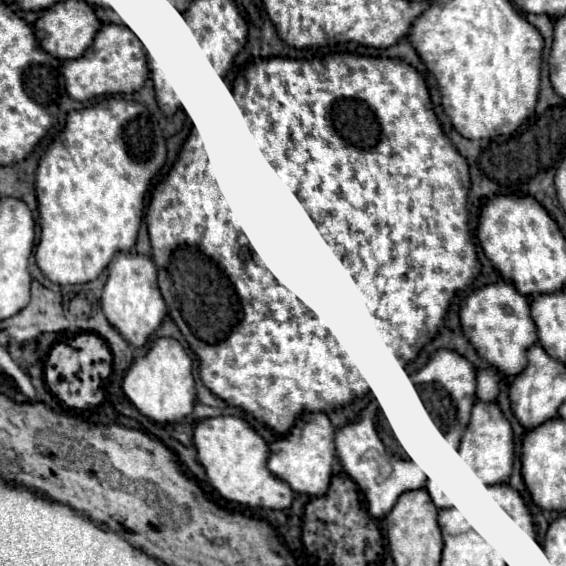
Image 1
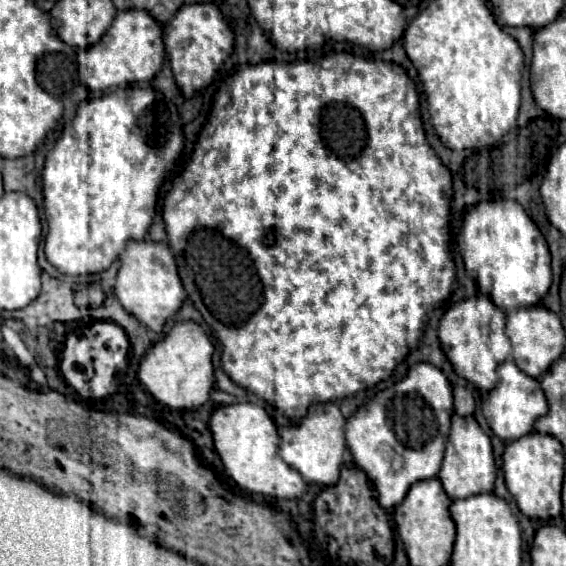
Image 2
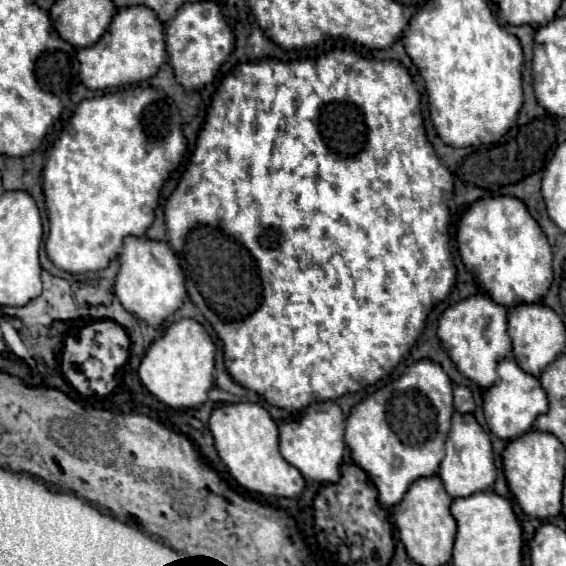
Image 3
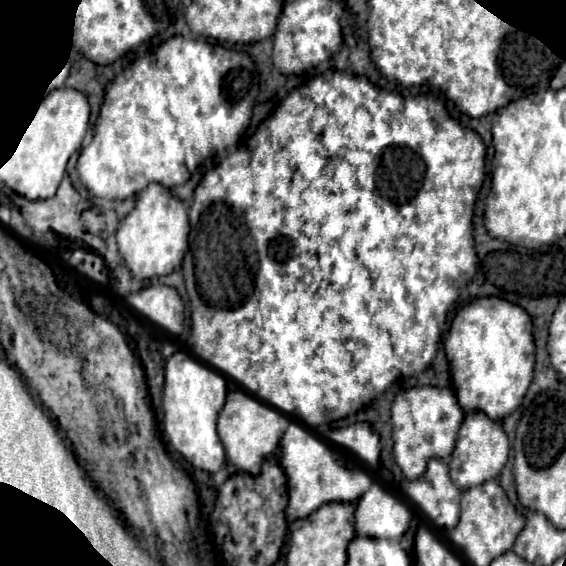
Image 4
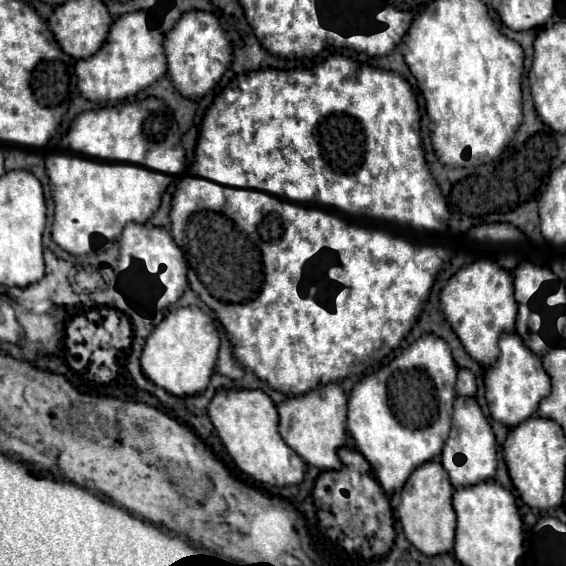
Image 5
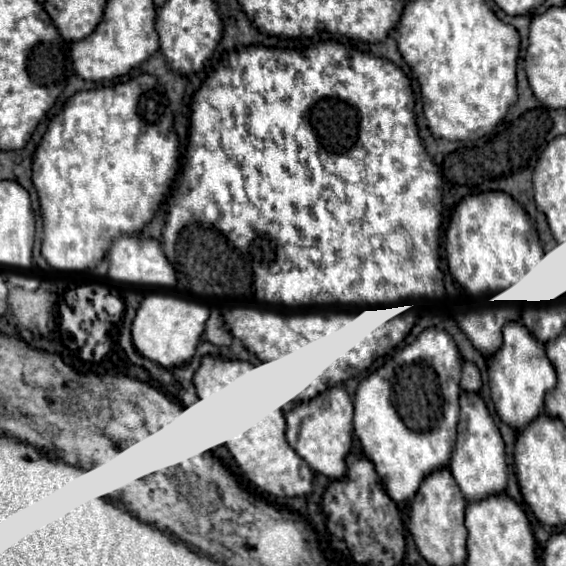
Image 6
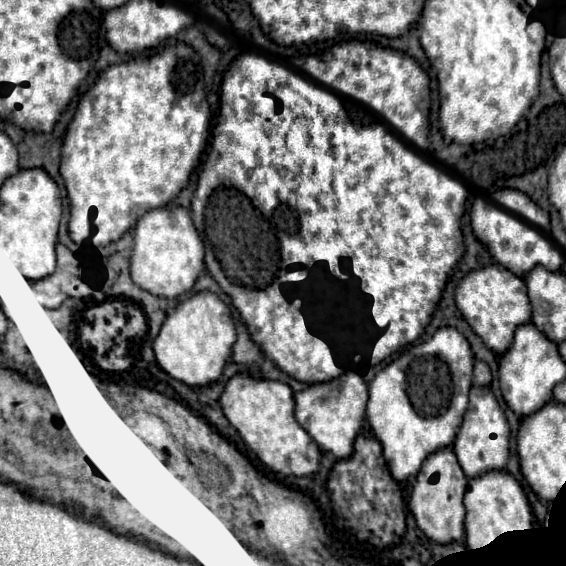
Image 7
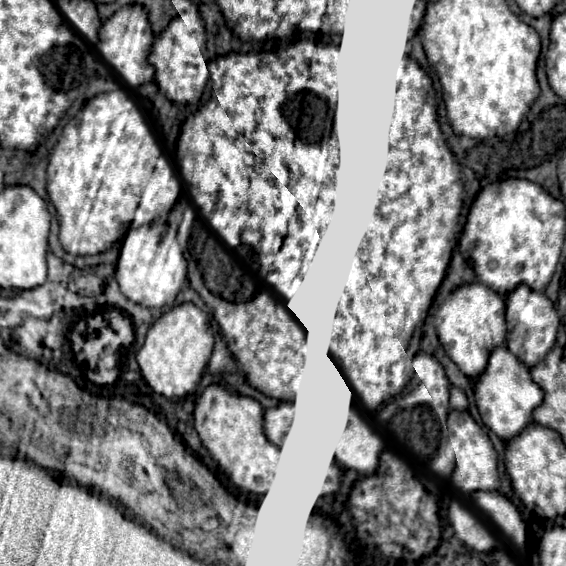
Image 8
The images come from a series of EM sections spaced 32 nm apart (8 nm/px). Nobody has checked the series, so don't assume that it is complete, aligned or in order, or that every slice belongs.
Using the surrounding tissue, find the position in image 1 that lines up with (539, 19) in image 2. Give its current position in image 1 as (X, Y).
(559, 5)

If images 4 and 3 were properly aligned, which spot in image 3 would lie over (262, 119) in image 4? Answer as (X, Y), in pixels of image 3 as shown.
(196, 135)

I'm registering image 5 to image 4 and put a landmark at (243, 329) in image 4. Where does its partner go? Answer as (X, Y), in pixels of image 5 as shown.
(273, 313)

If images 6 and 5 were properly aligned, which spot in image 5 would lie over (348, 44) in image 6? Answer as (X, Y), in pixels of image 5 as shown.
(356, 57)

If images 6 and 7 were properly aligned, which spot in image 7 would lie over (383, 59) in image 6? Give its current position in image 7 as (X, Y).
(404, 55)

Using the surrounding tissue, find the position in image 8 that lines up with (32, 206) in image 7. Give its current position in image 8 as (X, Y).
(19, 219)

